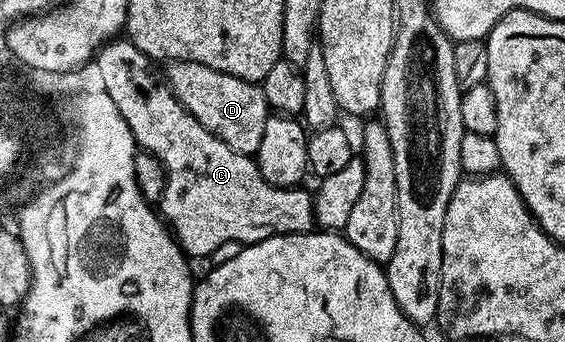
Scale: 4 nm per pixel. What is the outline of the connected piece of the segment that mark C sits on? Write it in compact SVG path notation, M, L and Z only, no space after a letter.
M143 55L132 57L104 57L95 58L96 73L100 76L102 92L114 99L114 107L126 119L130 131L134 135L137 146L141 150L149 149L160 160L164 168L164 194L160 197L158 212L164 218L172 231L172 236L180 244L189 258L208 257L211 253L220 253L223 244L230 240L240 240L245 245L252 245L255 241L265 241L277 235L287 233L310 233L316 225L314 211L314 197L304 187L279 189L277 185L266 183L258 171L255 160L247 153L234 151L222 139L218 139L194 115L190 115L178 103L176 96L167 84L152 78L149 58Z

